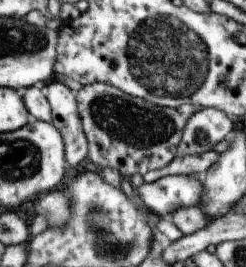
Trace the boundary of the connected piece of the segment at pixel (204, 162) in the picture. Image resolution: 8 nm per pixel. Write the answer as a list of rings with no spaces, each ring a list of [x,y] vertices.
[[[209,151],[200,155],[182,155],[175,157],[165,168],[156,173],[148,172],[143,176],[145,183],[152,183],[157,177],[167,175],[192,175],[202,177],[217,162],[219,154]]]

